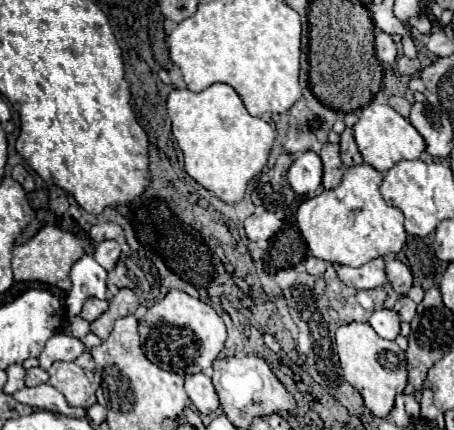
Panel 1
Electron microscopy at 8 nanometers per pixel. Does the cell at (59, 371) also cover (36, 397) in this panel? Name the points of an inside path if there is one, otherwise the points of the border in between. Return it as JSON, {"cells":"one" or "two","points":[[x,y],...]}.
{"cells":"two","points":[[49,383],[52,386],[54,386],[54,388],[56,388],[58,392],[61,392],[64,395],[64,398],[66,398],[70,406],[86,409]]}

